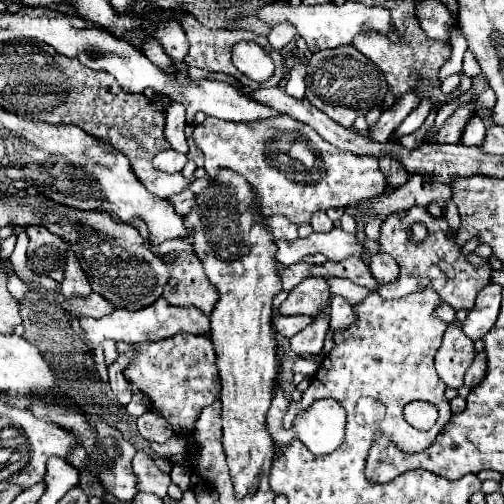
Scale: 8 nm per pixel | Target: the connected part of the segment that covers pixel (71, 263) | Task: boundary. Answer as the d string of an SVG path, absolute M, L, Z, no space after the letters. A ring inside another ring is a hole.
M70 246L66 248L66 266L64 266L64 280L60 284L60 292L70 298L70 296L88 296L92 292L82 268L78 266L78 258L74 258L74 252Z

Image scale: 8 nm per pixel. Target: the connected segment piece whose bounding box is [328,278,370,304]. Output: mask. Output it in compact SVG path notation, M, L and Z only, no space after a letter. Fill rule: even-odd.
M330 278L328 282L330 282L332 292L334 292L334 294L338 294L338 296L342 296L342 298L346 298L346 300L348 300L348 304L362 302L362 298L366 298L366 294L370 292L370 290L366 290L366 288L362 288L362 286L356 286L356 284L354 284L354 282L350 282L350 280Z

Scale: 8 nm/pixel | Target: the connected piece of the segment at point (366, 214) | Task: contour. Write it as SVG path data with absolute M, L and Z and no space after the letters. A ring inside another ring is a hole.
M412 174L410 180L388 194L376 196L368 200L362 200L358 206L348 206L344 212L352 218L362 218L366 228L366 236L372 240L378 240L380 226L388 214L409 209L410 206L428 206L436 202L438 206L446 206L446 202L452 198L450 184L428 184L420 174ZM370 210L378 210L382 218L370 218Z

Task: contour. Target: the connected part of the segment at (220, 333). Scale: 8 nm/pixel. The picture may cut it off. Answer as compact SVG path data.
M220 170L218 178L214 178L214 182L210 182L196 196L196 206L190 210L190 214L186 214L186 226L194 230L194 234L190 234L194 254L200 258L208 280L216 286L220 294L210 316L210 338L214 342L216 366L222 384L220 402L224 420L226 462L238 498L244 498L258 488L258 480L270 470L274 456L274 442L270 440L270 434L266 430L266 412L270 408L272 386L278 372L278 344L272 330L272 300L282 290L282 282L278 282L278 262L274 262L276 242L274 238L270 238L270 230L262 226L262 214L254 214L250 210L250 202L254 202L254 194L250 194L250 184L246 182L246 178L234 174L232 170Z

